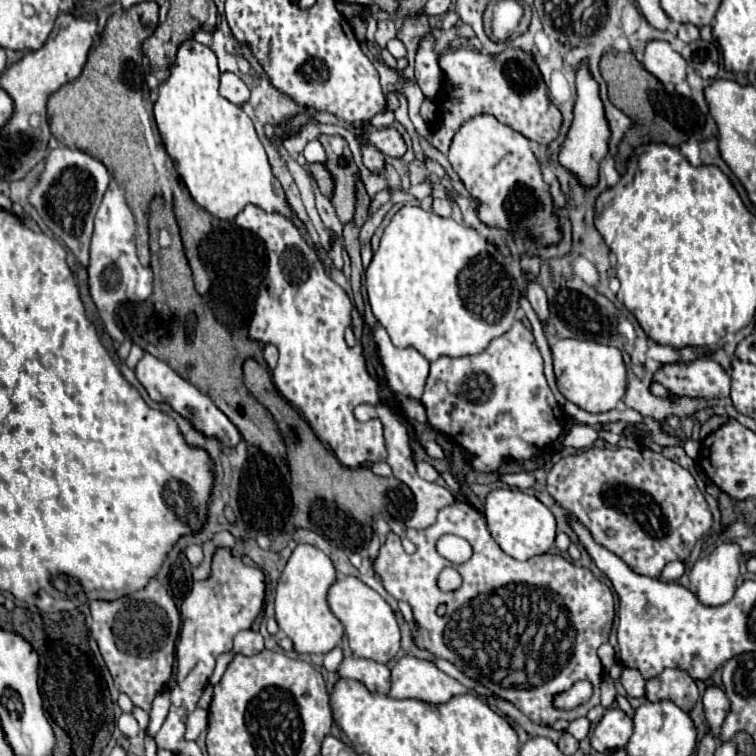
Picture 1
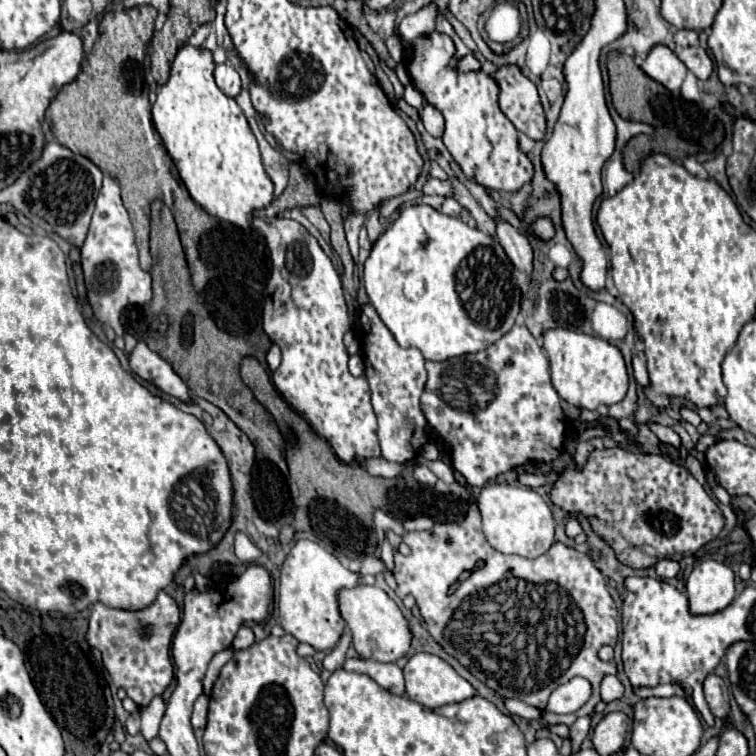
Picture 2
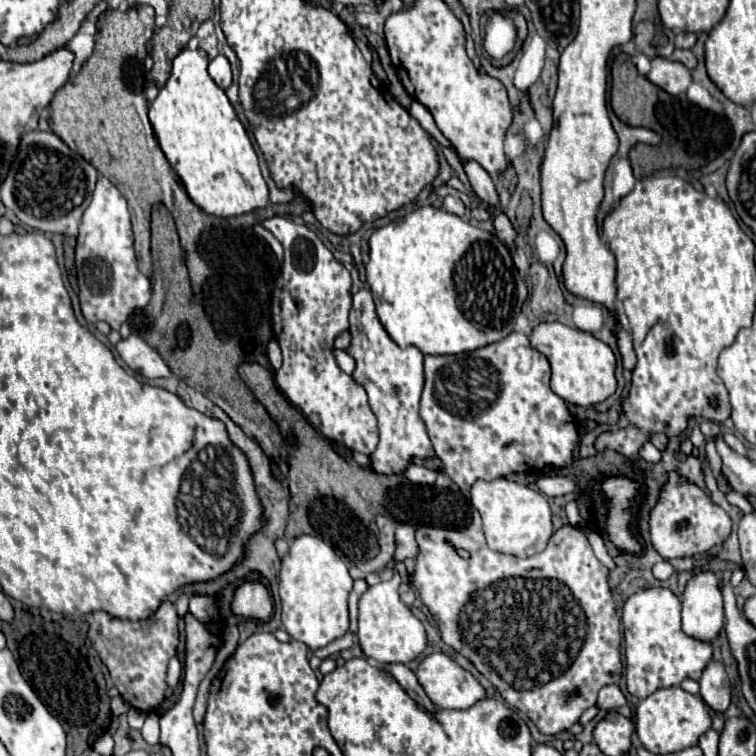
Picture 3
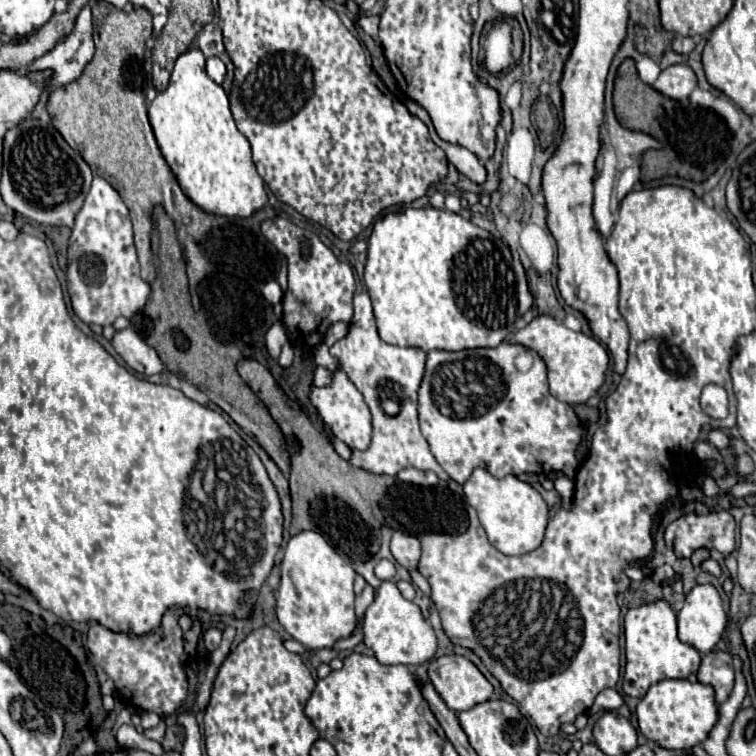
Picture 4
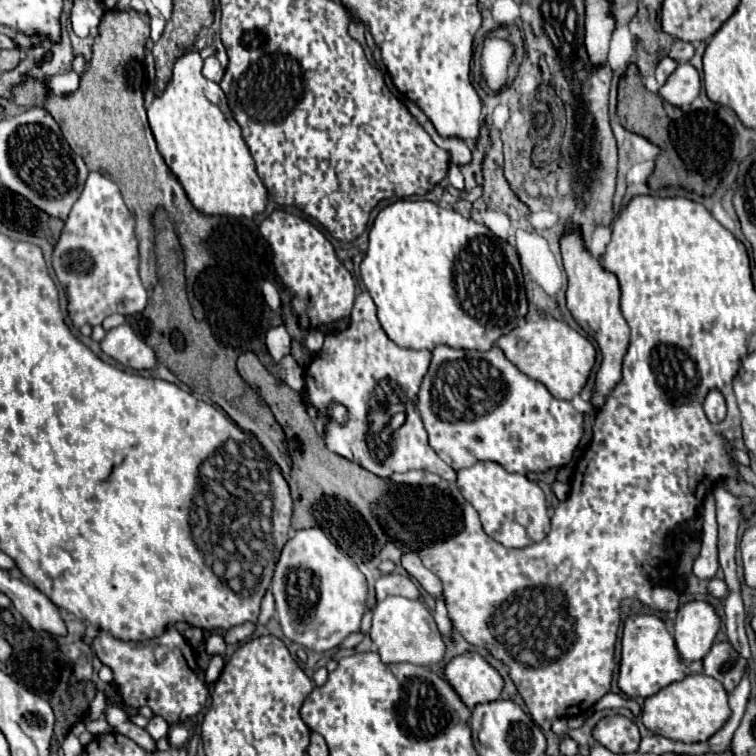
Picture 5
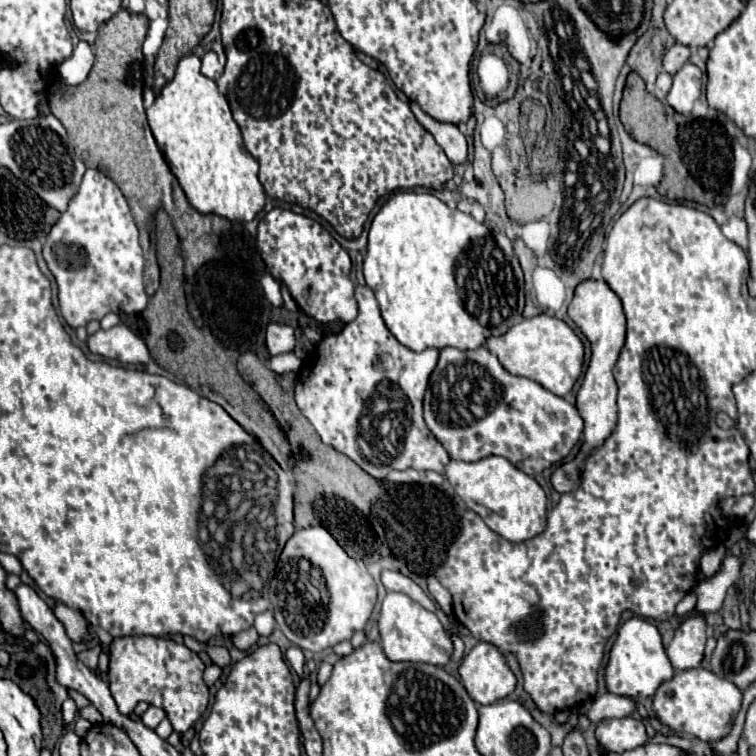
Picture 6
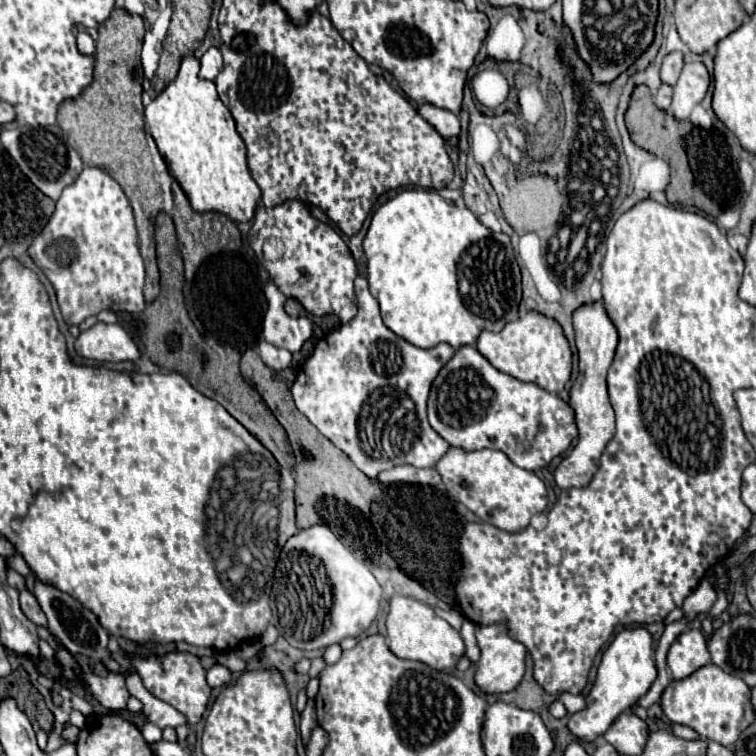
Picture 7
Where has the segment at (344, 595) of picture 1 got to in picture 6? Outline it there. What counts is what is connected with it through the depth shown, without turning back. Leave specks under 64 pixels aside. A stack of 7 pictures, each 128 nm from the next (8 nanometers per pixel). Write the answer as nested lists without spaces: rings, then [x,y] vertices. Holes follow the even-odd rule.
[[[386,594],[378,614],[378,630],[382,638],[382,650],[392,662],[426,662],[434,666],[444,666],[452,656],[452,642],[436,614],[428,612],[406,594]]]

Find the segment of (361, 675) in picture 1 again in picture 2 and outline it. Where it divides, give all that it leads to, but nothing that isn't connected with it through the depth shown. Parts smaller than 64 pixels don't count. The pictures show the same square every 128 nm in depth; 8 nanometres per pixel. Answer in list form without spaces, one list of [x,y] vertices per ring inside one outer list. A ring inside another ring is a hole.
[[[352,658],[352,660],[344,662],[344,670],[366,674],[376,684],[386,688],[388,692],[404,696],[404,678],[402,678],[402,670],[396,664],[382,664],[382,662],[374,662],[374,660]]]

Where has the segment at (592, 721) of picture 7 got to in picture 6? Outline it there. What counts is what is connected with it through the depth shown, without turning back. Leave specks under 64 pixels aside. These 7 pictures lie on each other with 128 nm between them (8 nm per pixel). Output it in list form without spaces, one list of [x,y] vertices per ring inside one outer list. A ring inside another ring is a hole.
[[[638,616],[626,620],[620,626],[618,638],[610,650],[610,666],[606,666],[608,692],[618,696],[628,696],[634,700],[644,700],[654,696],[658,686],[668,682],[672,676],[674,668],[666,656],[666,648],[658,628]]]

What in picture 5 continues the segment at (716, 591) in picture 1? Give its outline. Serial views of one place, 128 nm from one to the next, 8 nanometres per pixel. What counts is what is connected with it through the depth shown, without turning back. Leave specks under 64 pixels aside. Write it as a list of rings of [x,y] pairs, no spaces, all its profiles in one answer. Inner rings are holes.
[[[690,600],[678,608],[674,620],[674,642],[684,662],[702,660],[722,626],[716,608],[706,600]]]

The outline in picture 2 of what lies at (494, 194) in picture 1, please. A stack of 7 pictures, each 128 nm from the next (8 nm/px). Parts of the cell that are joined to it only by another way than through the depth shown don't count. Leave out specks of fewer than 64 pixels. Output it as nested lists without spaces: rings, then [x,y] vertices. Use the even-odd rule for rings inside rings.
[[[428,4],[424,8],[420,8],[414,14],[408,14],[402,22],[400,22],[400,34],[402,38],[410,44],[412,48],[412,56],[406,60],[408,72],[412,76],[412,82],[416,84],[416,88],[426,96],[428,104],[436,106],[446,120],[446,130],[444,130],[444,144],[448,148],[448,152],[452,154],[452,158],[458,162],[458,166],[462,168],[464,176],[474,182],[484,186],[486,190],[496,190],[496,192],[504,192],[504,194],[514,194],[518,190],[522,190],[522,186],[526,182],[532,182],[534,178],[534,166],[530,162],[530,158],[520,150],[518,146],[518,132],[514,128],[514,124],[500,112],[496,100],[498,100],[498,88],[496,82],[492,80],[490,74],[484,72],[456,72],[454,68],[448,68],[450,60],[454,58],[454,44],[448,36],[442,36],[436,32],[434,28],[434,4]],[[430,32],[430,38],[422,38],[422,34]]]

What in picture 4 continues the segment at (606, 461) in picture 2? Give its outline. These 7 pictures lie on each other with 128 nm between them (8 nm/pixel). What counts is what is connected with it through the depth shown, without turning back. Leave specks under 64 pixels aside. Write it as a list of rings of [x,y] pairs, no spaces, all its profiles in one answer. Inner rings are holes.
[[[688,512],[680,518],[676,518],[674,522],[670,522],[664,530],[664,542],[666,546],[678,556],[678,558],[690,558],[694,550],[698,550],[700,546],[712,546],[714,550],[718,550],[722,556],[728,556],[734,546],[736,546],[736,538],[734,538],[734,518],[726,512],[708,512],[708,514],[696,514],[696,512]]]

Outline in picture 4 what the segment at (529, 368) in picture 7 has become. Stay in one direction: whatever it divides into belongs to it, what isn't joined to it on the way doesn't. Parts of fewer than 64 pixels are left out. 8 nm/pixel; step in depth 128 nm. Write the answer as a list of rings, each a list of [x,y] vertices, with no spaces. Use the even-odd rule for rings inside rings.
[[[550,316],[534,318],[526,328],[514,334],[512,342],[520,342],[526,348],[536,350],[540,354],[540,358],[548,368],[550,392],[566,404],[584,404],[588,398],[592,398],[598,392],[598,388],[606,380],[610,356],[604,344],[598,342],[594,336],[586,336],[582,332],[566,328],[562,322]]]

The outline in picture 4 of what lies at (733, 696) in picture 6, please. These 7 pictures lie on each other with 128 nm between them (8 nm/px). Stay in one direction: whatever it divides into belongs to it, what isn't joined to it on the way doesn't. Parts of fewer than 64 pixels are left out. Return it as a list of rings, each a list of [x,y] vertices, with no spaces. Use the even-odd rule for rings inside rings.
[[[660,680],[636,706],[640,732],[666,750],[690,750],[702,744],[718,720],[712,686],[690,684],[688,680]]]

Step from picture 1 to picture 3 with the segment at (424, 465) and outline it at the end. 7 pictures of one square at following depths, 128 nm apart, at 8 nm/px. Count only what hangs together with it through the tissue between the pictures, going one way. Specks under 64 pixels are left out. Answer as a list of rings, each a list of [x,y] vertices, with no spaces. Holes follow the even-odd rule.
[[[408,466],[406,468],[406,478],[414,484],[434,484],[436,482],[436,472],[434,470],[428,470],[424,466]]]

